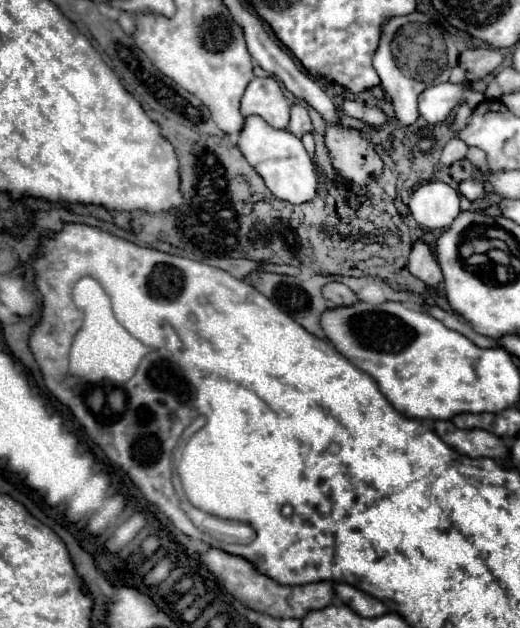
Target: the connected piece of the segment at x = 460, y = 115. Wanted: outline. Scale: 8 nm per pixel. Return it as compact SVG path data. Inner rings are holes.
M461 105L461 107L455 111L455 119L453 119L453 123L451 123L451 129L453 129L455 133L459 133L461 129L465 129L465 127L469 125L469 117L471 117L471 109L465 107L465 105Z

